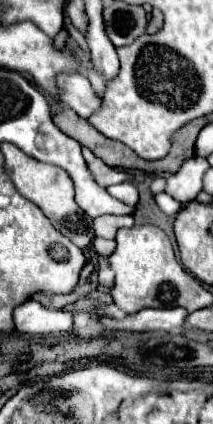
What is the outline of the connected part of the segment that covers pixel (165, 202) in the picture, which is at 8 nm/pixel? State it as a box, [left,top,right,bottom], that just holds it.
[155,192,181,216]

